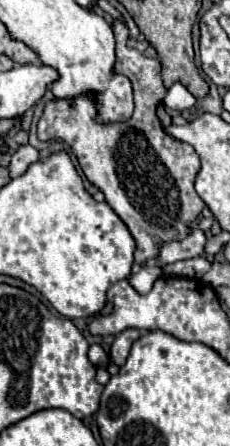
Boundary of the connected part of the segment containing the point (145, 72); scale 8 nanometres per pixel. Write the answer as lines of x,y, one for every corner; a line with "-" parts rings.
123,20
113,22
113,34
115,34
115,40
117,40
115,72
125,74
133,82
135,114
127,122
99,124
97,122
97,102
91,94
81,94
81,96
69,98
69,100
55,98
55,100
47,102
45,108
43,108
43,114
41,114
39,124
37,124
37,138
41,142
55,138
55,140
65,142
71,148
71,152
77,156
87,180
91,184
95,184
105,194
107,204
115,210
115,214
125,222
125,226
133,234
133,238
137,242
135,262
143,264
143,262
149,262
149,260
155,258
155,254
157,254
157,250
163,242
185,238
191,232
189,224
199,218
201,210
205,208
205,202
197,196
197,192
193,188
195,176
199,172
199,156
195,154
193,146
189,146
185,142
177,142
175,138
171,138
163,130
161,122
155,116
155,106
167,94
167,88
161,82
159,60
147,58
145,54
137,52
135,48
127,48
127,30
129,28

